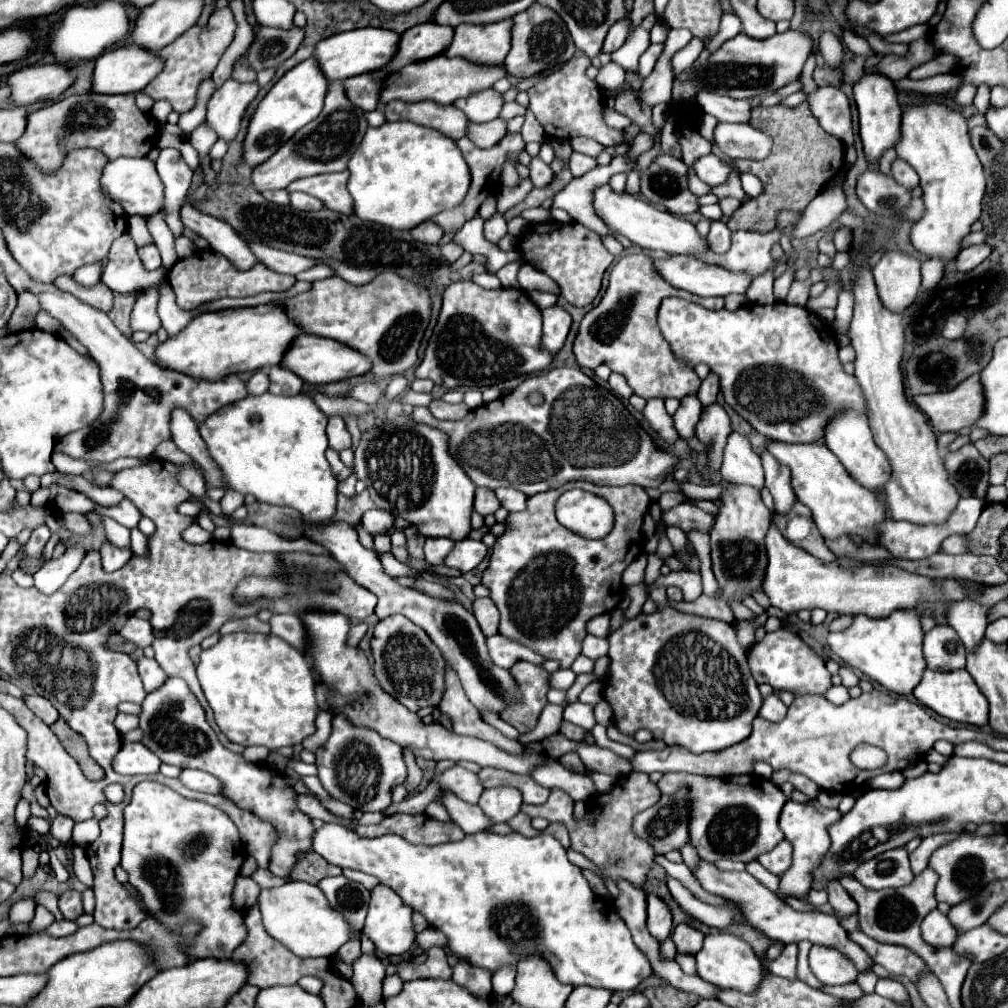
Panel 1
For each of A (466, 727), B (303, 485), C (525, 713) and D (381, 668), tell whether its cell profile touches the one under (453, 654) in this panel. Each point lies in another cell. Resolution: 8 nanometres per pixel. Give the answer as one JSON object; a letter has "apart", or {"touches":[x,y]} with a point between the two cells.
{"A":{"touches":[462,685]},"B":{"touches":[318,527]},"C":{"touches":[516,690]},"D":{"touches":[421,629]}}

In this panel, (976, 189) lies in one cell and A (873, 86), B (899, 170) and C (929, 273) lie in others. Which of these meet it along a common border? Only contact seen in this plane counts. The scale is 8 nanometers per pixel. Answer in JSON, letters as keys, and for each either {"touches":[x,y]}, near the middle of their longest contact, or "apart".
{"A":{"touches":[899,126]},"B":{"touches":[911,167]},"C":{"touches":[939,258]}}

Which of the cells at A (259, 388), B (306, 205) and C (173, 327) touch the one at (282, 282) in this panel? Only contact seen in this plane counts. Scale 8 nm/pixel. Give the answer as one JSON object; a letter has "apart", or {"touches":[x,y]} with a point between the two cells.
{"A":"apart","B":"apart","C":{"touches":[175,300]}}

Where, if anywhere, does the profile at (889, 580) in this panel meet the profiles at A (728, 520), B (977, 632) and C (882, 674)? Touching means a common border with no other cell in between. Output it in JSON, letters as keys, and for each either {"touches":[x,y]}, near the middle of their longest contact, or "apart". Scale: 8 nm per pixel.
{"A":{"touches":[767,556]},"B":{"touches":[958,602]},"C":{"touches":[888,615]}}

